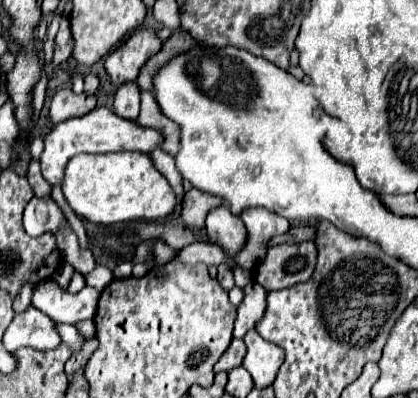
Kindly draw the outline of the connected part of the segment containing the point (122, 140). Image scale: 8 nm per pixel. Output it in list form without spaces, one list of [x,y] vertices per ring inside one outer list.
[[[95,107],[91,113],[67,119],[51,129],[45,137],[45,151],[41,155],[41,173],[51,185],[63,183],[63,169],[67,161],[79,153],[113,153],[113,151],[143,151],[151,153],[159,147],[159,133],[155,129],[143,129],[137,121],[117,117],[107,107]]]

